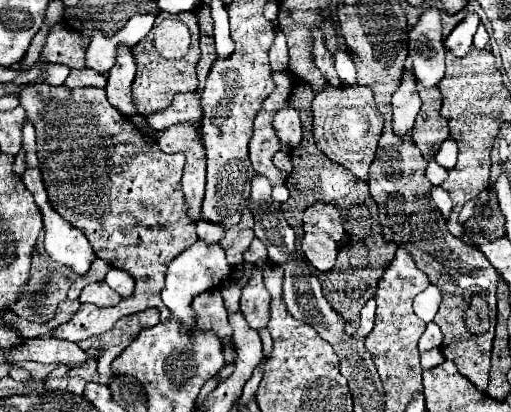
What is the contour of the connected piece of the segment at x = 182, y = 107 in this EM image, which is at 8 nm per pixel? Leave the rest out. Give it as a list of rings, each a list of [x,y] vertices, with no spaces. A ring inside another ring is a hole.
[[[197,92],[193,94],[177,94],[173,98],[173,104],[157,114],[151,114],[145,118],[151,128],[155,130],[167,130],[173,124],[181,122],[199,122],[201,120],[201,102]]]

